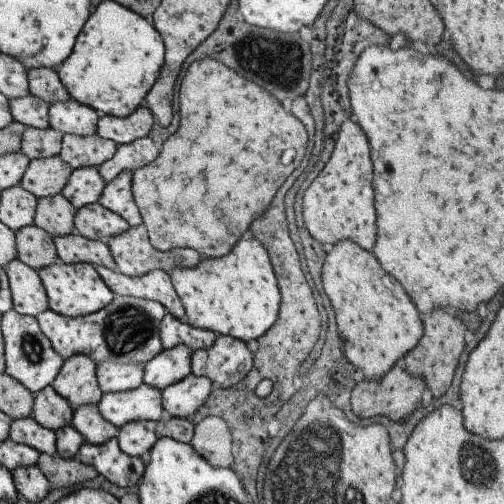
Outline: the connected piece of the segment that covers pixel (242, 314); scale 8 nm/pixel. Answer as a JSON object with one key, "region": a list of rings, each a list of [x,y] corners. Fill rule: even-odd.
{"region":[[[242,238],[234,250],[222,258],[202,258],[194,268],[180,267],[170,272],[171,279],[184,305],[187,323],[208,329],[218,335],[230,335],[245,343],[258,340],[278,320],[281,292],[268,251],[256,238]]]}

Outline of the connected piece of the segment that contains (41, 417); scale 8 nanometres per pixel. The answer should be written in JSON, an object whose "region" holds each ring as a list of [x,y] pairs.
{"region":[[[52,385],[35,394],[32,417],[44,428],[55,431],[70,426],[73,411],[71,404]]]}

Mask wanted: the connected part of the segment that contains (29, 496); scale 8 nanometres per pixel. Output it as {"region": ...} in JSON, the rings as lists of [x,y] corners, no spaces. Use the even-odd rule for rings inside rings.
{"region":[[[37,464],[15,468],[12,473],[17,492],[31,503],[42,500],[50,492],[52,486]]]}

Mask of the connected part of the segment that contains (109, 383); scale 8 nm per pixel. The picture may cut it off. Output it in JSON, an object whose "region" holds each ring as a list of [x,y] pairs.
{"region":[[[104,361],[97,364],[97,381],[103,393],[121,393],[143,383],[144,369],[142,363]]]}

